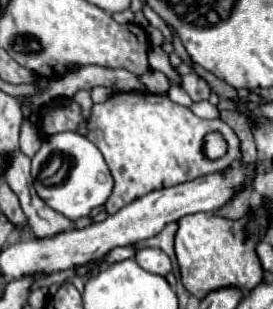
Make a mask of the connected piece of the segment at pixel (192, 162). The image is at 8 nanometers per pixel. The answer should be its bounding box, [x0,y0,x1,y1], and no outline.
[86,93,240,215]

